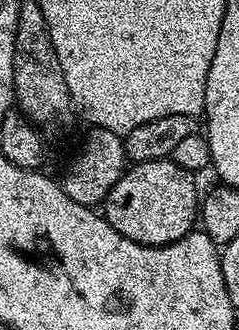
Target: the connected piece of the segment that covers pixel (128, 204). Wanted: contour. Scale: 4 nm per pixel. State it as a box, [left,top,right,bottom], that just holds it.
[102,158,198,248]

